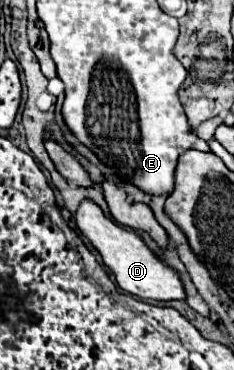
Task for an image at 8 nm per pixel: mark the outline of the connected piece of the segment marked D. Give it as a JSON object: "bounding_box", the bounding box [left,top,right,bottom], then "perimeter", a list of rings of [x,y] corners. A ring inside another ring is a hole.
{"bounding_box":[75,201,187,301],"perimeter":[[[93,201],[81,203],[81,207],[75,215],[75,223],[81,229],[81,233],[91,241],[91,245],[99,251],[103,263],[113,271],[115,281],[123,291],[133,293],[135,297],[139,297],[143,301],[147,301],[147,299],[151,299],[151,301],[183,301],[187,297],[177,271],[171,269],[167,263],[163,263],[143,243],[143,239],[135,231],[125,229],[125,227],[113,223],[111,219],[107,219]]]}

